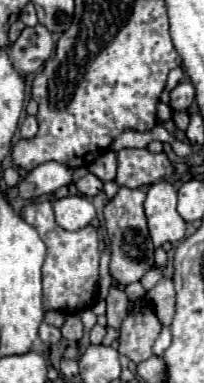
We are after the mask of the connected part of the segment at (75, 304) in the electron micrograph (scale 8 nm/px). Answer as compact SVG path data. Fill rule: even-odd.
M35 201L23 207L21 217L33 225L47 247L47 259L43 263L43 305L55 311L77 313L95 301L97 269L99 269L99 243L97 231L89 225L75 233L61 229L55 223L51 201Z

